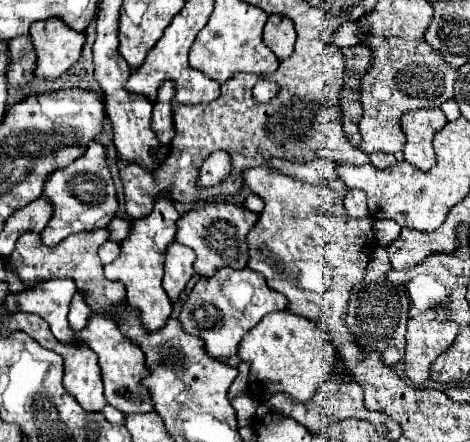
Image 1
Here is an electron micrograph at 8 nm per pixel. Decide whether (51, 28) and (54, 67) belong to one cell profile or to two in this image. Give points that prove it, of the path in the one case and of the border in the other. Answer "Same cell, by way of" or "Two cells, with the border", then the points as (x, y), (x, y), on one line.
Same cell, by way of (55, 66)

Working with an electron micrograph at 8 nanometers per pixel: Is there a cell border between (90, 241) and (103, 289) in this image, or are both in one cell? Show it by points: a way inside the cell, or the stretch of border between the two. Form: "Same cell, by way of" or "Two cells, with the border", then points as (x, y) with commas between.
Same cell, by way of (91, 267)

